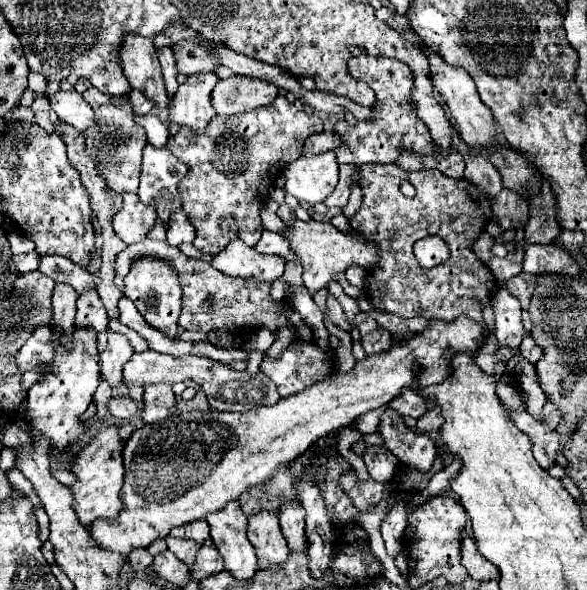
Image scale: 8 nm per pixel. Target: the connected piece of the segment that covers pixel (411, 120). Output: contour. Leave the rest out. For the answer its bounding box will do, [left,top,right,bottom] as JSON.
[334,54,434,166]

